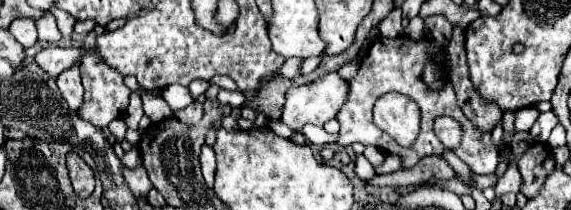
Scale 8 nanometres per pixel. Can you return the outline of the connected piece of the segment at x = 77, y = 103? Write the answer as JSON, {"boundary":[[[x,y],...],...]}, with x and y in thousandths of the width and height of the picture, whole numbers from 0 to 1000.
{"boundary":[[[121,324],[117,343],[107,343],[100,371],[100,419],[110,457],[110,476],[121,495],[121,514],[128,533],[135,533],[142,514],[145,486],[145,410],[142,410],[142,371],[138,371],[138,324]]]}

